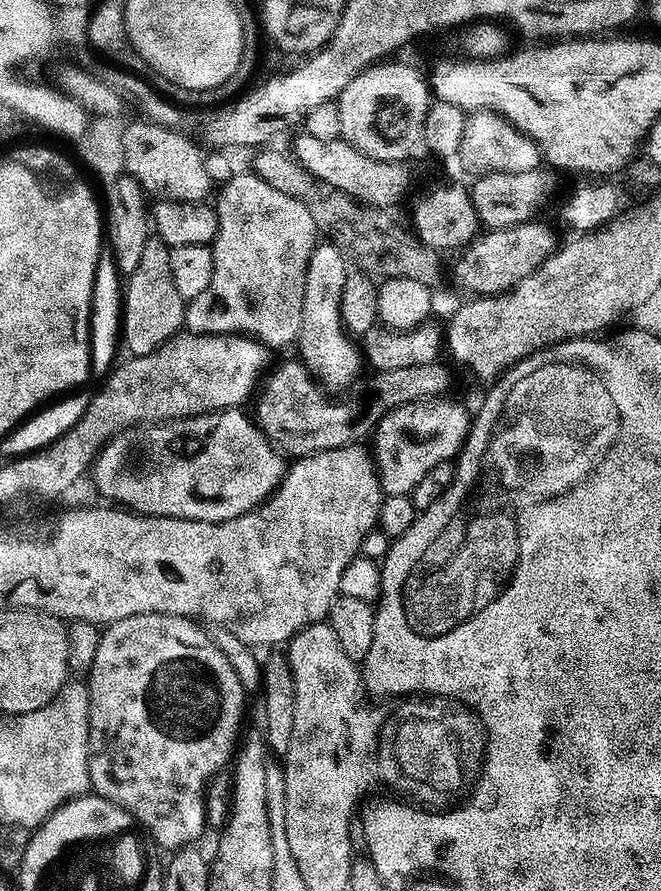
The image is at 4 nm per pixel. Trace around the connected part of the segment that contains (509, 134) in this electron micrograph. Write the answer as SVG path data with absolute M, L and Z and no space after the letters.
M473 112L466 122L466 130L462 134L462 150L458 161L468 172L476 172L477 177L492 176L494 174L506 174L507 176L527 176L537 171L536 167L541 167L542 157L540 147L529 138L524 136L508 120L503 120L498 114L493 112Z

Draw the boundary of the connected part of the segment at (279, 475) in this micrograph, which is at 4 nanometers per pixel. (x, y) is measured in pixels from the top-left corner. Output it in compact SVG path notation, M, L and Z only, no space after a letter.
M192 414L187 418L177 420L180 420L177 424L168 424L165 428L148 428L145 432L128 430L117 435L116 439L101 453L95 464L94 477L96 484L100 487L101 495L105 496L113 505L138 516L157 516L160 520L193 520L203 524L225 524L231 520L237 520L256 511L264 501L271 500L275 496L276 489L284 482L286 475L286 464L284 468L284 463L286 462L281 453L261 435L255 423L247 424L244 420L236 420L233 424L215 424L212 421L215 419L204 414Z

